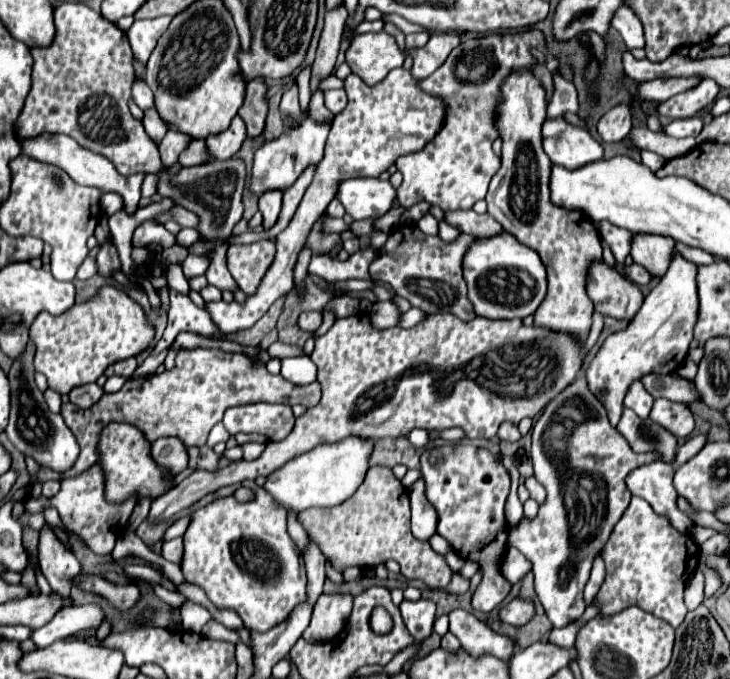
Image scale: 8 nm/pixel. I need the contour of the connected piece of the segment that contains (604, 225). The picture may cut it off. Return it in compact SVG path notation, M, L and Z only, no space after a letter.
M602 221L600 223L600 235L608 243L608 247L614 253L616 261L622 263L622 257L626 257L630 253L634 233L630 233L628 229L618 229L616 225L610 225L608 221Z

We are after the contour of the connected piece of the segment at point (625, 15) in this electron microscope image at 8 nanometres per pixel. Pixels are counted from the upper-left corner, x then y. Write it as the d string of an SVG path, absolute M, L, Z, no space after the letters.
M620 5L618 13L614 13L612 27L622 35L628 49L636 49L636 47L644 45L642 23L638 21L638 17L634 13L630 13L630 9L626 5Z

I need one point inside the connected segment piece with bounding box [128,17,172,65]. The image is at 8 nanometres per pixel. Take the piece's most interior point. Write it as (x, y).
(143, 35)

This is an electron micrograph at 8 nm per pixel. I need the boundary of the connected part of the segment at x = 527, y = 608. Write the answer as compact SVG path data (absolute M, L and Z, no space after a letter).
M520 599L510 601L498 613L500 621L510 623L510 625L524 625L532 619L532 615L534 615L534 605L530 601L520 601Z

